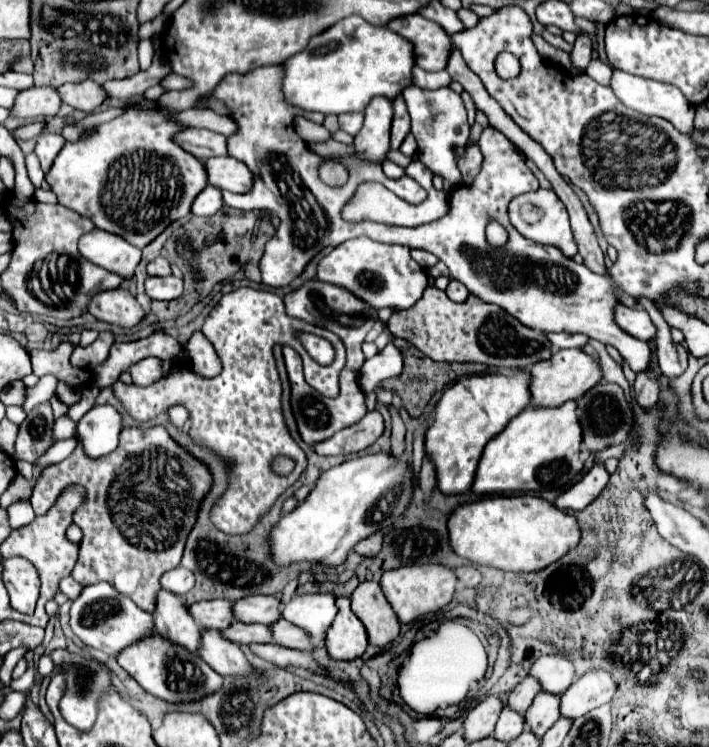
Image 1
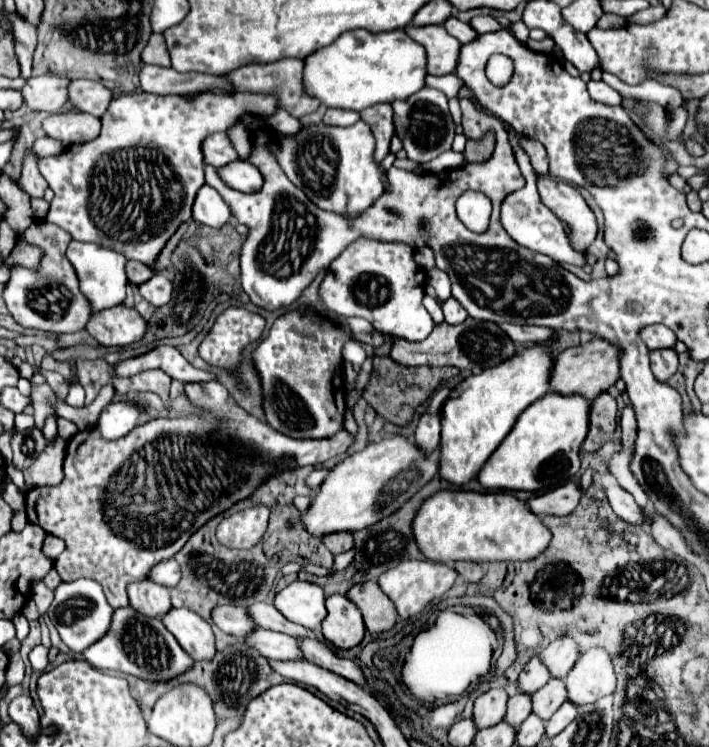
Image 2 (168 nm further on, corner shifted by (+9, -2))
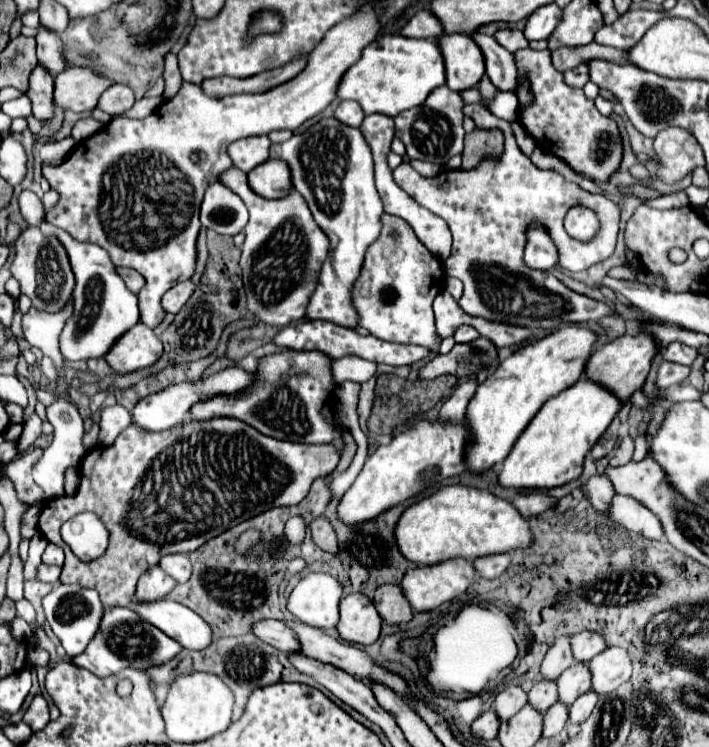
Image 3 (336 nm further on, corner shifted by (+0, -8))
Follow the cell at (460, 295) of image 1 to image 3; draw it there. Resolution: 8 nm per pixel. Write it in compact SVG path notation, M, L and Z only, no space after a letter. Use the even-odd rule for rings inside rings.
M460 325L460 327L456 329L456 333L454 333L456 343L470 343L470 341L474 341L476 337L478 337L478 331L476 331L474 327L470 327L470 325Z

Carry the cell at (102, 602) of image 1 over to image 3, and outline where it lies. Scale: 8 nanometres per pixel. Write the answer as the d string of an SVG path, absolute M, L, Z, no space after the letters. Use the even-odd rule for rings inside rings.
M56 585L52 589L52 593L48 593L42 601L44 611L46 611L46 619L52 627L52 631L56 633L56 637L62 641L62 647L66 649L66 653L70 657L80 655L88 643L92 641L92 637L98 633L102 615L104 615L104 605L100 601L100 595L96 589L88 589L88 587L80 587L80 585Z

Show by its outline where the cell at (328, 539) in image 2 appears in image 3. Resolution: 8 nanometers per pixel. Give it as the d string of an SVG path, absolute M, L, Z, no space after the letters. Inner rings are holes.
M318 517L316 521L312 521L310 529L312 529L312 539L314 539L314 543L316 543L322 551L328 551L328 553L332 553L332 555L336 555L336 553L340 551L338 535L336 535L336 531L334 531L334 527L332 527L332 523L330 523L328 519Z

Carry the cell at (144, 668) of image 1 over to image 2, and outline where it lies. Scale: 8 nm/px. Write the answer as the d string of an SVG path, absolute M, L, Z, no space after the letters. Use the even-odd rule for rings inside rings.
M133 607L115 609L113 623L105 633L105 637L89 645L89 649L85 649L81 655L87 663L91 663L97 669L131 673L135 677L151 681L173 679L179 673L185 673L193 665L193 659L181 649L177 639L169 631L165 631L165 625L161 625L159 619L141 615L133 611Z

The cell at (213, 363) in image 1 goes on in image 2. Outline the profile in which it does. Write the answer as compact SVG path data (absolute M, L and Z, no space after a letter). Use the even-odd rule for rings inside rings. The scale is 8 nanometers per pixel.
M211 381L211 383L189 383L185 385L185 395L189 399L189 403L195 407L193 413L185 415L185 417L177 417L177 419L151 419L139 427L135 427L129 435L117 439L117 441L107 441L107 439L101 439L101 435L97 435L97 429L89 429L89 431L79 431L71 437L71 441L67 443L67 457L65 457L65 479L61 485L57 487L35 487L35 489L29 489L27 495L25 495L25 511L27 511L27 519L33 521L35 525L43 527L47 533L51 535L57 535L65 541L65 551L55 559L55 569L57 573L61 575L63 581L75 581L75 579L81 579L81 577L89 577L89 579L95 579L97 583L101 583L103 591L105 591L105 597L109 601L111 607L127 607L129 605L129 599L127 599L127 583L131 581L141 581L147 577L147 573L153 569L153 565L157 565L159 561L163 559L169 559L173 557L187 541L189 537L199 529L203 527L209 519L213 519L215 515L227 511L229 507L233 507L235 503L247 499L253 495L253 489L257 489L261 483L265 483L265 479L271 479L273 475L285 471L285 469L297 469L297 467L305 467L305 465L319 465L319 463L325 463L327 459L335 457L335 455L341 455L347 451L347 447L353 443L353 437L341 429L339 433L331 435L331 437L325 437L325 439L293 439L293 437L287 437L287 435L281 435L279 431L275 431L273 427L269 427L265 421L261 419L255 419L253 415L249 415L247 411L243 411L236 402L229 395L229 391L219 383L219 381Z

